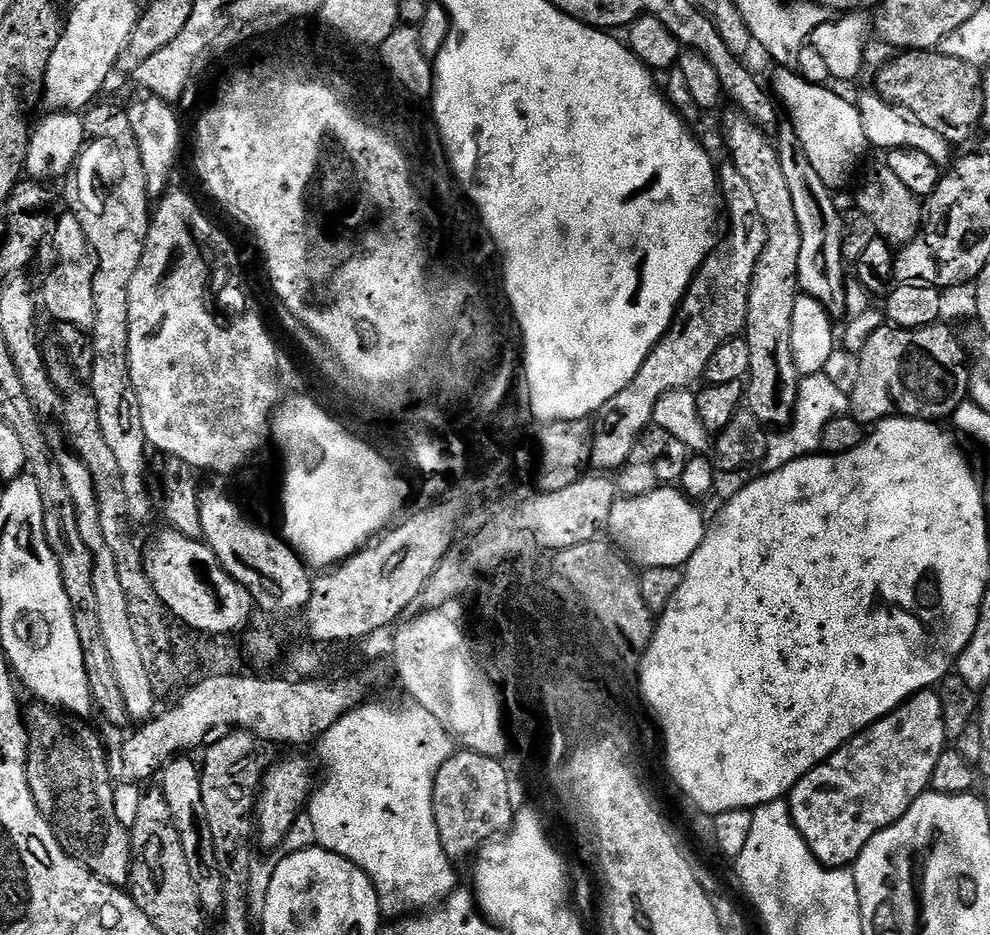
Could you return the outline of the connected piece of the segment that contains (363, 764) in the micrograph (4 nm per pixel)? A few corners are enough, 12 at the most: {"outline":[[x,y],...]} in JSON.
{"outline":[[365,702],[320,737],[316,844],[388,918],[458,884],[434,818],[454,741]]}

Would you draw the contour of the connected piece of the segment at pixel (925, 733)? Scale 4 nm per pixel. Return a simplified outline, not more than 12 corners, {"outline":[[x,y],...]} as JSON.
{"outline":[[911,696],[786,799],[816,861],[855,865],[929,791],[949,743]]}

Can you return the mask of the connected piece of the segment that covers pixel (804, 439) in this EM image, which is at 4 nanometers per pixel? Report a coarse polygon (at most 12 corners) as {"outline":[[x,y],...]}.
{"outline":[[819,372],[800,381],[787,426],[768,437],[764,472],[820,452],[850,396]]}

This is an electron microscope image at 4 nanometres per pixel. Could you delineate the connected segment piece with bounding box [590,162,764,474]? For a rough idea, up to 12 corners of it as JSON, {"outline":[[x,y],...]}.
{"outline":[[718,168],[728,233],[664,337],[600,408],[590,464],[612,474],[656,400],[693,387],[746,326],[764,223],[746,178]]}

